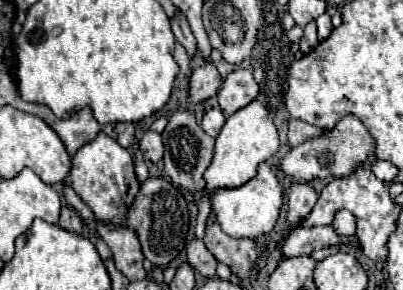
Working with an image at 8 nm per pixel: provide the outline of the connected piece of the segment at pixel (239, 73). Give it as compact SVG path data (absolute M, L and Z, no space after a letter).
M236 69L226 79L218 91L218 103L224 115L232 115L238 109L246 107L258 97L258 83L252 75L252 69Z

